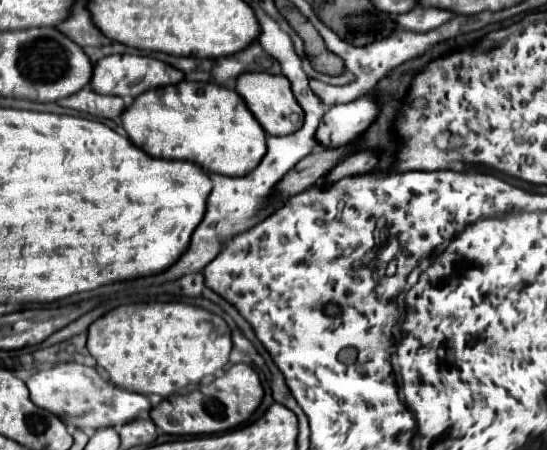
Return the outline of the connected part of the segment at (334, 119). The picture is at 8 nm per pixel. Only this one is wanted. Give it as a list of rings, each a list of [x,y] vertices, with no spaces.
[[[360,97],[356,101],[334,105],[322,117],[316,141],[324,149],[338,149],[352,143],[378,115],[378,105],[374,97]]]

